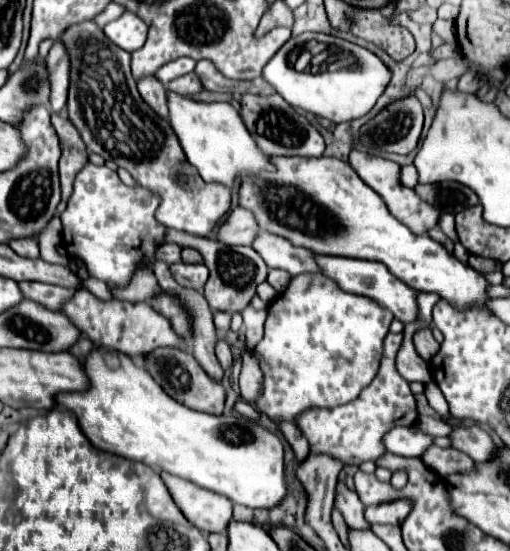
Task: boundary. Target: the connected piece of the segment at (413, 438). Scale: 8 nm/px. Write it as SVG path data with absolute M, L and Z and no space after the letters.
M410 426L410 428L392 428L382 438L382 444L384 444L386 452L414 458L414 456L420 456L432 444L432 436L424 434L416 426Z

